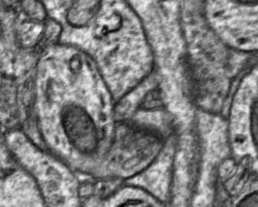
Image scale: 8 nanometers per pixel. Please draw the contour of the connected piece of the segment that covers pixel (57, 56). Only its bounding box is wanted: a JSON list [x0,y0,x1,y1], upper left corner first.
[34,42,117,180]

